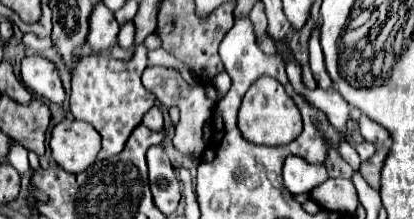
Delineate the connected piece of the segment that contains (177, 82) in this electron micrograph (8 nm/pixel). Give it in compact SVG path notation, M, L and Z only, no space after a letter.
M149 66L149 68L145 68L145 72L143 72L143 86L157 96L157 102L161 106L175 106L175 104L179 106L180 118L177 126L175 126L173 146L185 158L191 158L191 156L199 158L201 152L205 150L203 124L207 122L207 118L213 116L213 108L215 108L213 100L205 100L203 86L187 84L177 70L167 70L167 66L155 66L155 68Z

